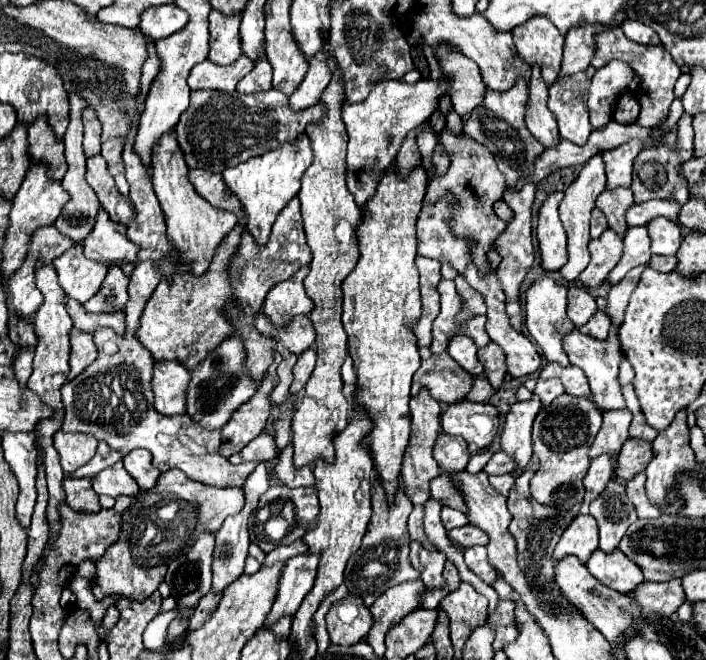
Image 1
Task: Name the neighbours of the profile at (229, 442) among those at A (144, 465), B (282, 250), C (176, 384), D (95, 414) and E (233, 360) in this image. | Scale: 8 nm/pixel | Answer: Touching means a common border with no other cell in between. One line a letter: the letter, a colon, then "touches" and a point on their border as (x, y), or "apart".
A: apart
B: touches (269, 366)
C: apart
D: touches (220, 445)
E: touches (241, 404)

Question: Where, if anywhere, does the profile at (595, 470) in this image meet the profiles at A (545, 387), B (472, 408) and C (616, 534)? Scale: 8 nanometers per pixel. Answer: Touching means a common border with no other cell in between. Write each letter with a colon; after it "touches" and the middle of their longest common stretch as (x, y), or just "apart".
A: apart
B: apart
C: touches (599, 494)

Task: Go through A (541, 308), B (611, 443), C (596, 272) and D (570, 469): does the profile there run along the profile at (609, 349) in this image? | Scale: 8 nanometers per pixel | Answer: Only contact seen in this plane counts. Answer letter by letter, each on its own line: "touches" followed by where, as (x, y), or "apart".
A: touches (563, 348)
B: touches (613, 408)
C: apart
D: touches (595, 404)

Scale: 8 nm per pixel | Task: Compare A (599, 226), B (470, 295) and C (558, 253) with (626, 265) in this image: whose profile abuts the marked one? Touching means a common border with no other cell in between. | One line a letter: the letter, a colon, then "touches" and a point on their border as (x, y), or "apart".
A: apart
B: apart
C: apart

